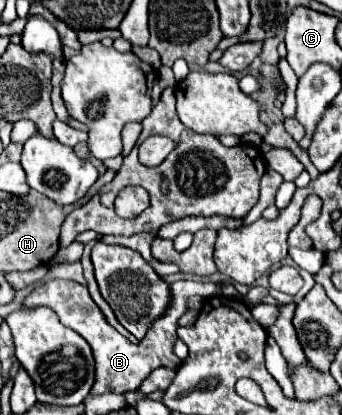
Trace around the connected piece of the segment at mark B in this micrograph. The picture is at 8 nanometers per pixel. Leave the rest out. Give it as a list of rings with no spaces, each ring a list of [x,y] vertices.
[[[52,279],[46,281],[44,285],[36,287],[24,301],[24,307],[36,307],[36,305],[48,305],[52,307],[60,321],[74,329],[78,335],[82,335],[88,345],[94,351],[96,359],[96,383],[92,387],[94,395],[104,395],[104,393],[126,393],[130,389],[138,389],[140,383],[156,369],[156,367],[170,367],[178,369],[180,359],[174,355],[174,343],[178,339],[176,327],[178,319],[186,313],[188,309],[188,299],[198,293],[206,293],[206,297],[216,295],[218,287],[214,283],[202,283],[202,281],[176,281],[170,285],[170,305],[166,307],[164,317],[158,317],[156,321],[150,323],[150,329],[146,331],[146,337],[138,343],[128,341],[124,335],[120,335],[102,315],[94,299],[90,297],[86,285],[80,285],[76,281],[62,281],[62,279]]]

